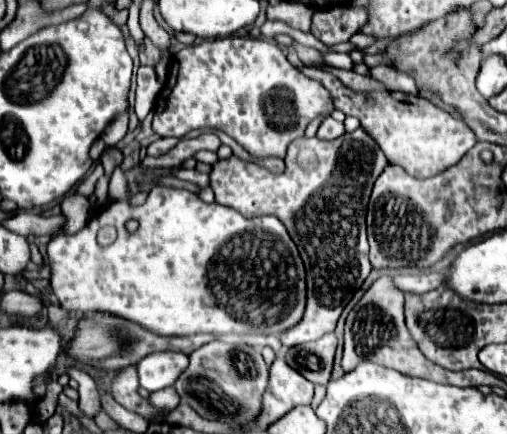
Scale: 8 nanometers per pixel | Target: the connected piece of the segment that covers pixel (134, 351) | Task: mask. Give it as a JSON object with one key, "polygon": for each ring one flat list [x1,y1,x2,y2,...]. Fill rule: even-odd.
{"polygon":[[88,312,86,318,80,322,78,326,78,334,74,336,74,340,68,344,68,352,70,356,82,360,84,364,92,364,104,370,122,370,126,366,136,364,138,360,142,360,148,354,154,352,184,352,190,354,196,348,200,348,206,342,216,340,218,336,214,334,190,334,190,336,156,336,152,332,148,332,146,328,134,324,134,322,126,322,122,318,110,316,110,314,92,314]]}

